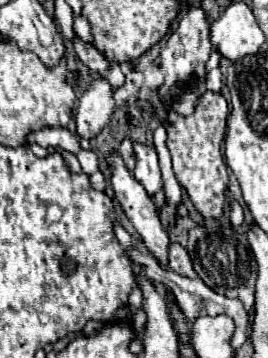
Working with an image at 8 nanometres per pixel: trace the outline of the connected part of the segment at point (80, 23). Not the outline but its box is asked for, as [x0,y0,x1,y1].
[74,17,94,43]

